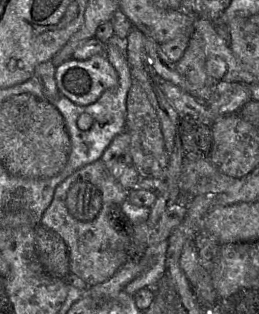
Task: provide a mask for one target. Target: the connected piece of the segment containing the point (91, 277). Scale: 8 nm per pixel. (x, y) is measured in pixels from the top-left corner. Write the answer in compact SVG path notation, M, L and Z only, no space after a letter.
M99 159L88 164L61 182L54 192L51 204L43 213L40 224L58 233L69 251L71 273L82 278L88 286L101 284L111 278L127 261L131 232L112 223L111 207L121 206L128 199L129 191L113 177Z

